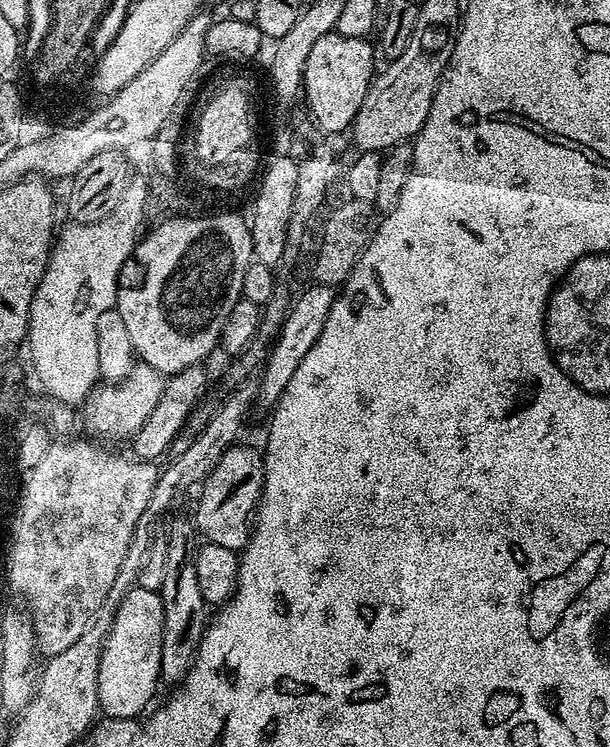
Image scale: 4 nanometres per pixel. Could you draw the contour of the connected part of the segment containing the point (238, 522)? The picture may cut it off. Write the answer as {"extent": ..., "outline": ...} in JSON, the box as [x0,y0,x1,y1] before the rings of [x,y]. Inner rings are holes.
{"extent":[194,442,264,553],"outline":[[[244,442],[231,444],[222,458],[204,477],[199,489],[200,501],[196,504],[194,528],[209,544],[226,546],[226,550],[239,553],[252,535],[250,521],[256,515],[256,505],[264,490],[264,458],[259,447],[247,448]]]}

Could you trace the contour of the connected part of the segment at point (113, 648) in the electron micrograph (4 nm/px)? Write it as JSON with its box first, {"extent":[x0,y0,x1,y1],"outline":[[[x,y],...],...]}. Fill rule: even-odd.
{"extent":[98,586,164,718],"outline":[[[139,586],[129,588],[119,604],[115,605],[111,617],[112,625],[98,662],[99,711],[108,718],[136,718],[155,698],[156,687],[161,687],[162,684],[160,667],[164,611],[159,591]]]}

